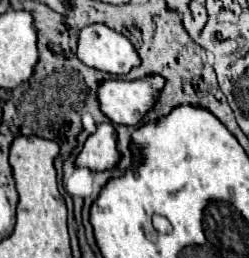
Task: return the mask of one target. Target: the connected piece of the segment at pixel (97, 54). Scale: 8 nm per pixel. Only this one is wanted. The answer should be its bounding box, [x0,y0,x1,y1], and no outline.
[77,24,141,76]

